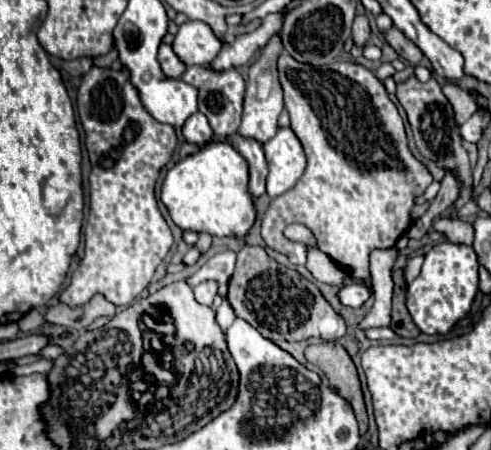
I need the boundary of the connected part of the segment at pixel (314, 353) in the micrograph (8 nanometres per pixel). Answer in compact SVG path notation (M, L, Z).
M325 342L325 344L311 344L305 348L305 358L311 364L317 364L325 376L329 378L329 386L343 396L355 410L359 432L367 432L367 410L363 402L363 392L359 384L359 376L355 364L347 350L339 342Z

